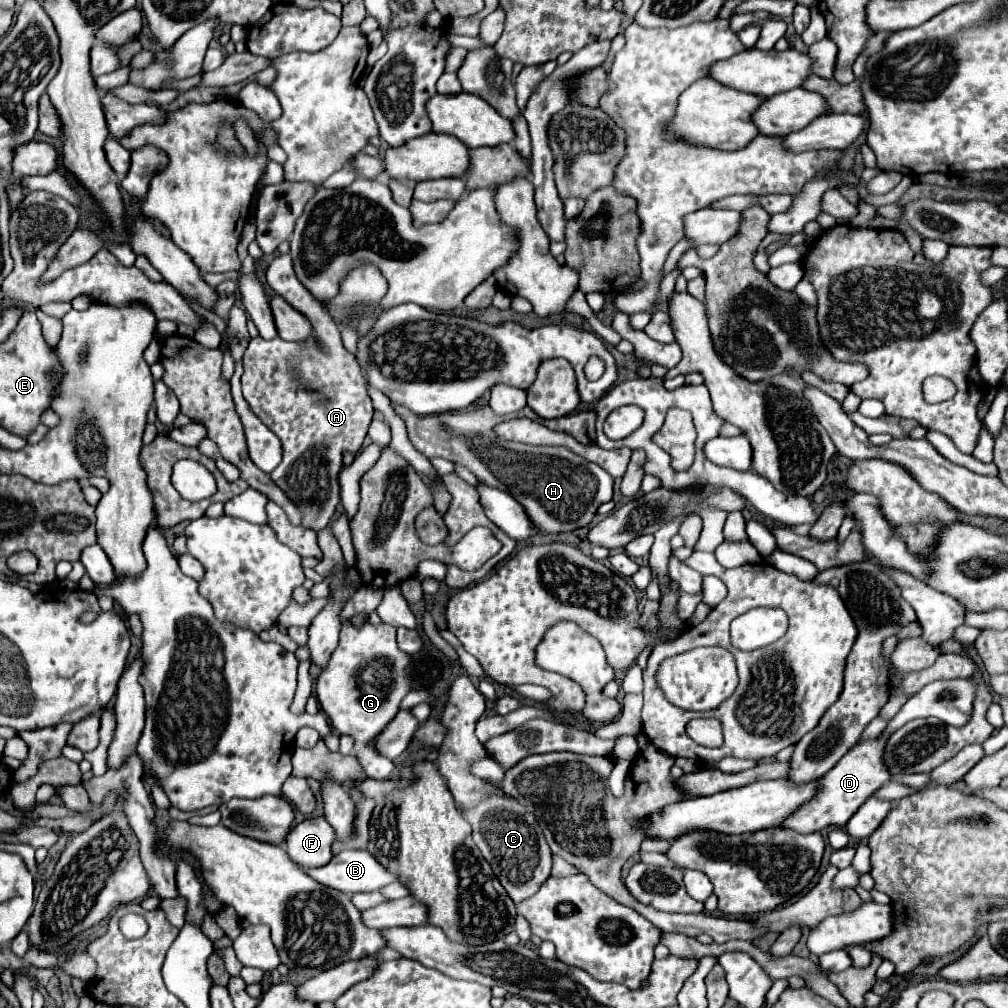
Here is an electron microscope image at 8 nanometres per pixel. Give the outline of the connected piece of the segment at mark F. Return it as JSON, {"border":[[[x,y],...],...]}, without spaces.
{"border":[[[306,818],[286,836],[286,852],[300,868],[318,868],[332,858],[334,828],[326,818]]]}

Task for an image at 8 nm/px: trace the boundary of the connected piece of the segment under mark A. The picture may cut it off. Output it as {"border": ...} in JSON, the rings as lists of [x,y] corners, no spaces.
{"border":[[[276,256],[274,262],[268,266],[268,286],[288,300],[296,310],[304,312],[314,326],[314,338],[300,342],[300,344],[284,344],[279,337],[267,341],[262,336],[250,340],[244,352],[244,374],[242,374],[242,394],[244,400],[250,404],[252,412],[280,438],[282,442],[282,462],[270,474],[278,488],[286,492],[290,500],[296,502],[304,520],[302,526],[312,530],[328,528],[330,518],[340,504],[340,486],[336,484],[336,472],[340,472],[342,452],[358,452],[366,438],[366,430],[372,422],[374,408],[372,400],[366,392],[366,380],[362,374],[360,364],[356,358],[344,348],[340,330],[332,316],[324,314],[324,306],[302,286],[302,282],[294,274],[294,266],[290,266],[290,256]]]}

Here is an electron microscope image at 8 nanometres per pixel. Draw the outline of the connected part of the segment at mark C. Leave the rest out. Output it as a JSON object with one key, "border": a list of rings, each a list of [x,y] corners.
{"border":[[[466,674],[458,676],[452,682],[450,700],[448,700],[444,716],[442,716],[444,726],[448,728],[448,736],[444,738],[444,744],[440,746],[442,756],[438,760],[438,768],[448,782],[448,788],[456,800],[458,808],[468,818],[468,822],[472,826],[474,842],[480,848],[484,860],[488,860],[488,864],[492,866],[500,884],[506,888],[506,892],[518,904],[520,900],[534,896],[538,892],[540,884],[550,876],[552,852],[548,852],[548,844],[542,834],[540,822],[524,804],[520,804],[516,798],[506,796],[500,788],[488,784],[486,780],[482,780],[470,772],[470,766],[476,760],[486,758],[484,744],[480,744],[474,736],[476,722],[484,714],[484,708],[486,708],[484,696],[476,690],[472,678]]]}

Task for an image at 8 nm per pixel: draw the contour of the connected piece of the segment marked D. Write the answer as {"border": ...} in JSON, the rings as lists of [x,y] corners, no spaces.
{"border":[[[872,738],[872,740],[856,744],[826,776],[820,778],[820,786],[822,786],[820,796],[804,804],[804,808],[792,814],[782,826],[796,828],[798,832],[820,832],[828,826],[844,826],[852,818],[852,814],[878,788],[882,788],[884,782],[892,778],[888,766],[884,764],[884,748],[886,748],[886,738]]]}

